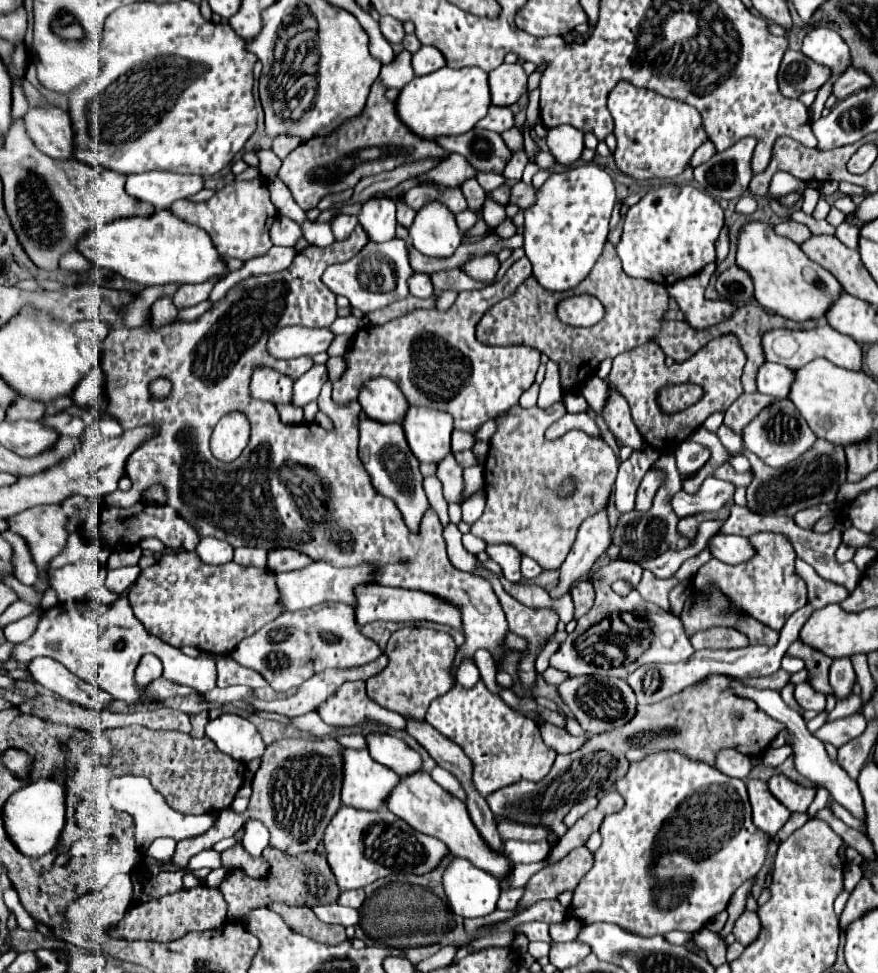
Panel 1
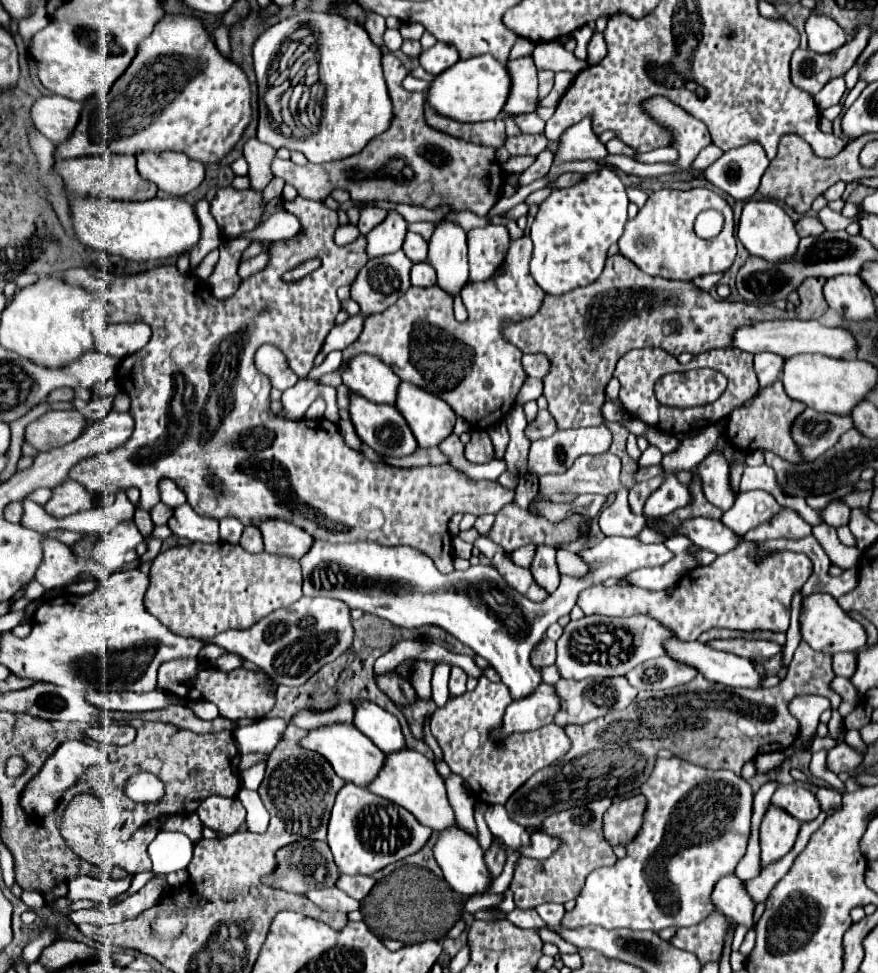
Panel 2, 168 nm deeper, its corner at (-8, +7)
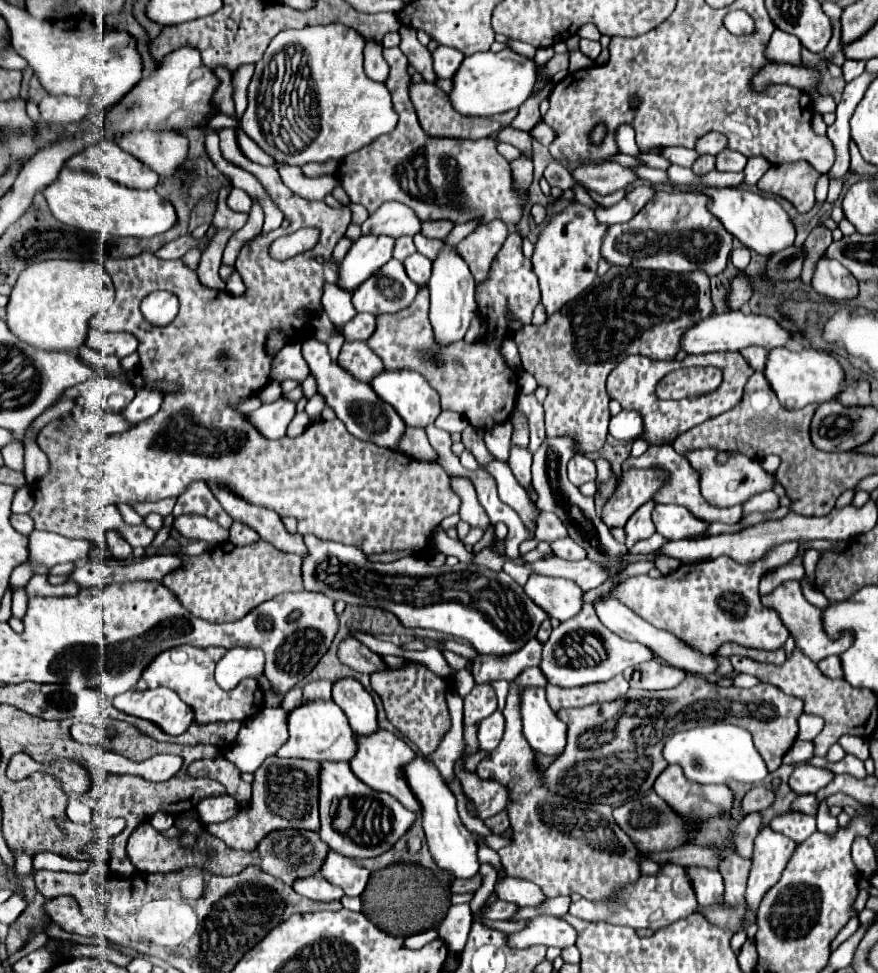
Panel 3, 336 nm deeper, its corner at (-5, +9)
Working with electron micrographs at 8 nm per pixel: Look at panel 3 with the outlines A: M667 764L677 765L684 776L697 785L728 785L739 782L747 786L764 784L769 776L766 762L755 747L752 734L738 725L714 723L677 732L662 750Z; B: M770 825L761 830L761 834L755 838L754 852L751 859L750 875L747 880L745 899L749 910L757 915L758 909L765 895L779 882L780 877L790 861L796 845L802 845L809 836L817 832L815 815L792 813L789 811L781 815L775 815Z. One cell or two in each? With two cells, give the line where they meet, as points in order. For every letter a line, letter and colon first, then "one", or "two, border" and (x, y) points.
A: one
B: two, border (769, 825), (775, 832), (786, 836), (795, 845)

